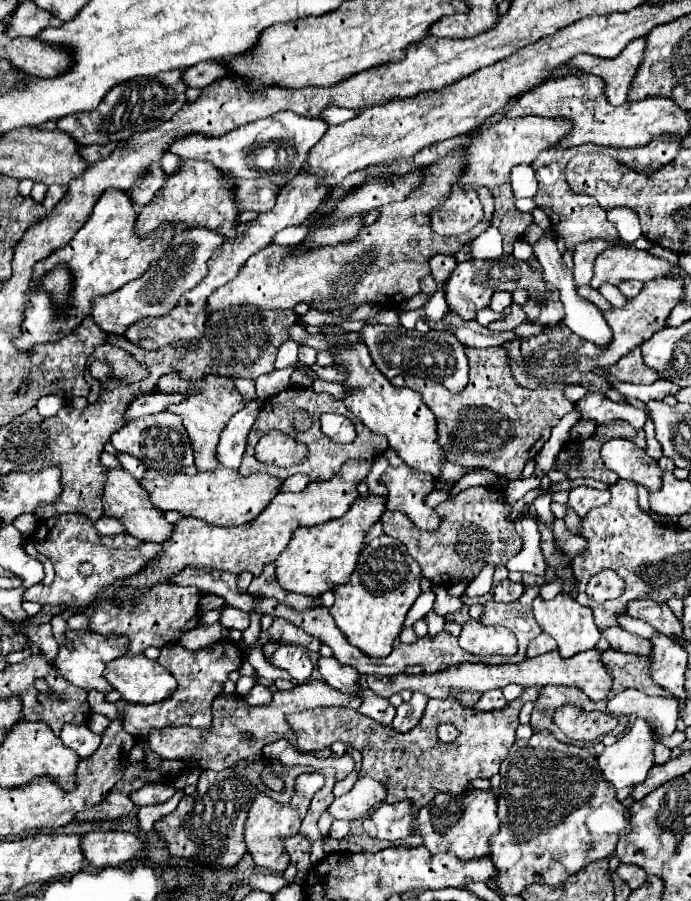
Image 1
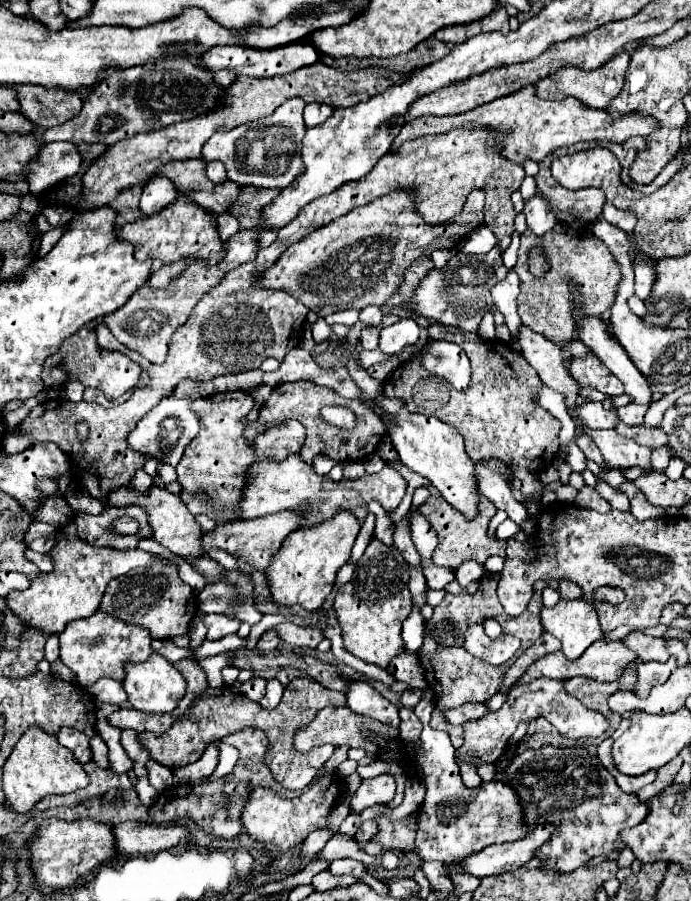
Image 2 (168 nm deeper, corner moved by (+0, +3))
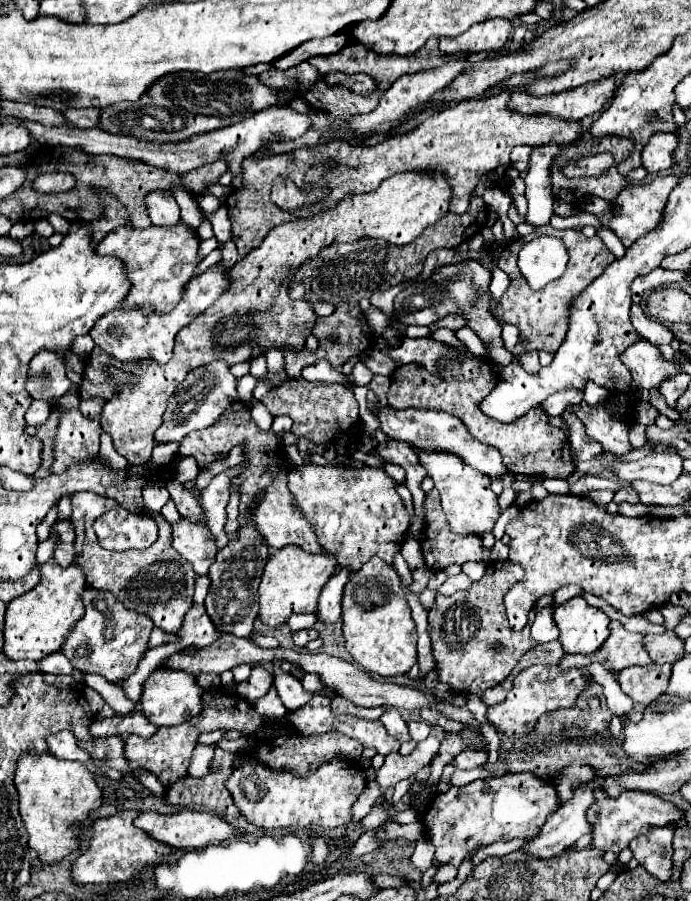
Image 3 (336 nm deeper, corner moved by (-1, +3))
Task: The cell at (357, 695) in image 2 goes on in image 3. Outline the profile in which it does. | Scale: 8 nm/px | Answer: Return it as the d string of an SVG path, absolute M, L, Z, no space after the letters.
M386 709L386 713L380 717L380 721L386 725L388 733L390 733L394 739L398 739L400 743L410 741L408 725L406 725L406 721L400 717L400 711L398 711L398 709Z

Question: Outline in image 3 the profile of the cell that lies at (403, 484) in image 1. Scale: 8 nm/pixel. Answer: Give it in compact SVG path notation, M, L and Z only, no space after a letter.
M300 465L288 473L288 489L308 521L314 525L320 545L328 549L342 567L352 571L360 571L370 557L380 557L388 565L394 563L394 555L400 551L410 527L410 515L394 487L396 483L384 471L374 467L346 469L334 465Z

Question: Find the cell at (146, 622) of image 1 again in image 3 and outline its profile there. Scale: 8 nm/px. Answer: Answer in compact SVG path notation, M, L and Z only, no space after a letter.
M76 493L72 495L72 517L76 529L76 565L86 575L86 581L90 587L98 587L102 591L114 593L128 609L134 609L138 613L144 613L152 617L154 625L160 627L166 633L176 633L180 629L184 615L192 607L194 597L194 581L196 573L192 565L182 559L174 547L172 547L172 527L164 521L160 513L150 513L160 527L158 541L142 551L106 551L100 547L96 533L92 529L96 517L104 513L104 509L112 509L116 503L108 497L96 495L96 493Z

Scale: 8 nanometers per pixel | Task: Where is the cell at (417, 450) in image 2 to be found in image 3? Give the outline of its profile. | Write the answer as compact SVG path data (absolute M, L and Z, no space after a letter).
M418 453L418 457L428 475L432 477L434 487L440 491L442 509L446 513L450 529L458 535L478 537L482 537L484 533L492 533L494 523L500 517L500 507L498 497L490 489L490 477L464 465L464 461L460 461L460 457L452 457L452 453Z

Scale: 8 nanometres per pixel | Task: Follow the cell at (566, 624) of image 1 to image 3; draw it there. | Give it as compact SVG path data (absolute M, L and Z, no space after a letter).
M582 597L570 599L554 609L560 643L566 653L594 653L608 639L610 619L604 611L590 607Z

